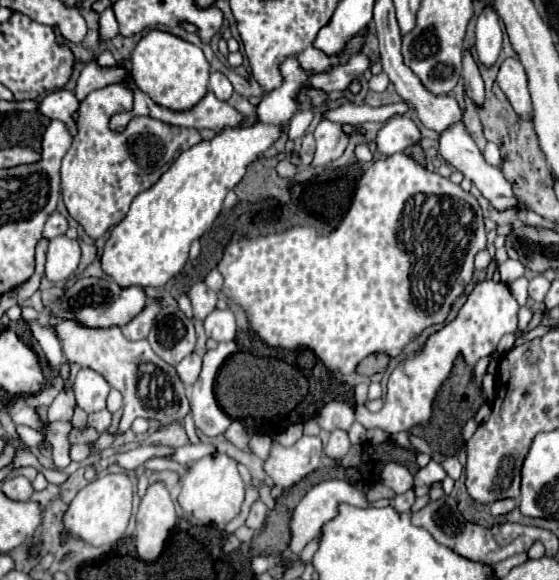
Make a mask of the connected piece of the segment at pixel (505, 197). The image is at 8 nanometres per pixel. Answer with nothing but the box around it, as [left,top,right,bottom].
[438,122,520,212]

